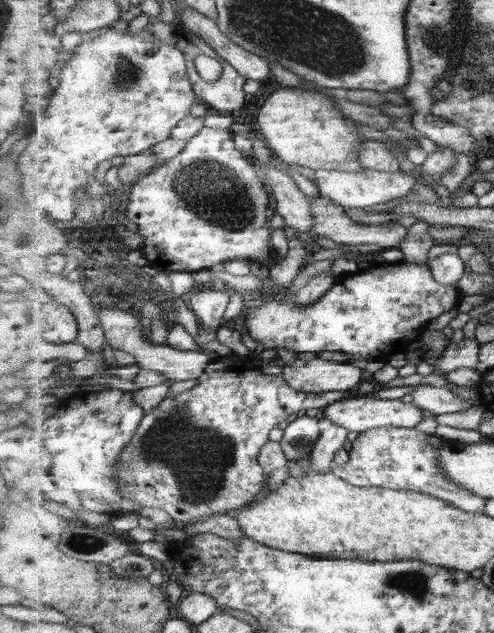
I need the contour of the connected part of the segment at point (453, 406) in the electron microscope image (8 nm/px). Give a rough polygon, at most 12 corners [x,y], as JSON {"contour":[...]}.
{"contour":[[415,385],[409,395],[436,416],[476,407],[445,387]]}

